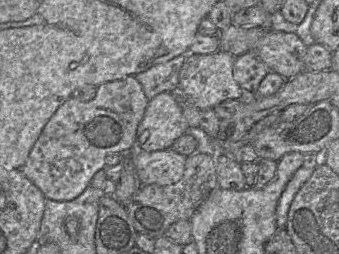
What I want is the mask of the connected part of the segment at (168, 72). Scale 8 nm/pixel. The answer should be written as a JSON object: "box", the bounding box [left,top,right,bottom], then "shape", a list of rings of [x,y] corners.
{"box":[134,55,186,100],"shape":[[[179,55],[134,76],[142,85],[148,100],[162,92],[171,92],[178,87],[179,73],[185,59],[186,55]]]}

